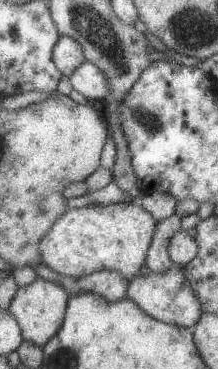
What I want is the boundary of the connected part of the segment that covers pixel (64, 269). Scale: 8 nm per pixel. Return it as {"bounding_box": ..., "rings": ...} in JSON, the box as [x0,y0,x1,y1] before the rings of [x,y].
{"bounding_box":[39,201,157,282],"rings":[[[130,201],[68,208],[39,242],[40,254],[44,264],[64,276],[78,278],[109,270],[119,272],[130,282],[146,264],[157,222],[142,204]]]}

